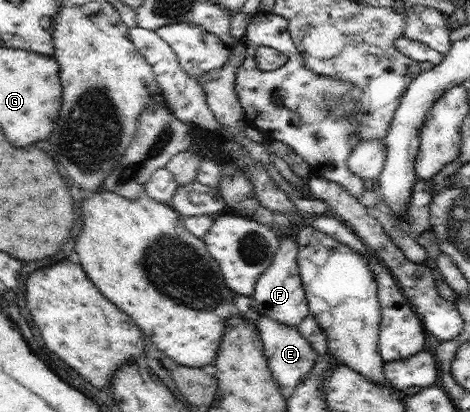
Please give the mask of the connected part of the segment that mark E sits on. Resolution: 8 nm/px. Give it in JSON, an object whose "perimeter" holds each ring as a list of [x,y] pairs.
{"perimeter":[[[262,315],[256,321],[256,325],[261,335],[261,341],[265,349],[265,355],[273,377],[277,380],[279,388],[287,396],[303,382],[303,378],[307,378],[307,374],[311,373],[311,368],[315,366],[318,354],[311,347],[309,340],[303,337],[297,326],[289,326],[283,324],[267,315]]]}

